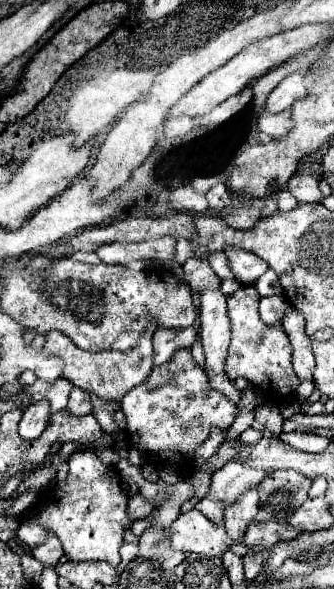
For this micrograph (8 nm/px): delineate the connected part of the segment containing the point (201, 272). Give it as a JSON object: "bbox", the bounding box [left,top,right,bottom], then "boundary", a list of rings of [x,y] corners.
{"bbox":[183,259,219,293],"boundary":[[[187,259],[183,265],[183,273],[195,293],[199,293],[201,289],[219,289],[219,277],[203,259]]]}

